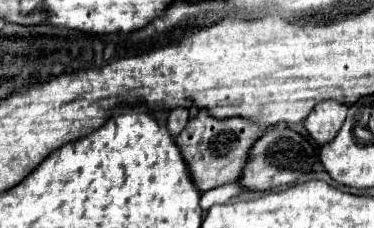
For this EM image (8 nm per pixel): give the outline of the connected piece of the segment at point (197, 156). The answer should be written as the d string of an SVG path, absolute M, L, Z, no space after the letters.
M200 110L196 118L192 118L186 128L176 136L176 144L180 148L182 158L186 160L190 178L196 184L198 192L206 192L240 178L240 172L248 160L248 150L256 138L262 136L262 128L246 118L212 118L206 110Z

